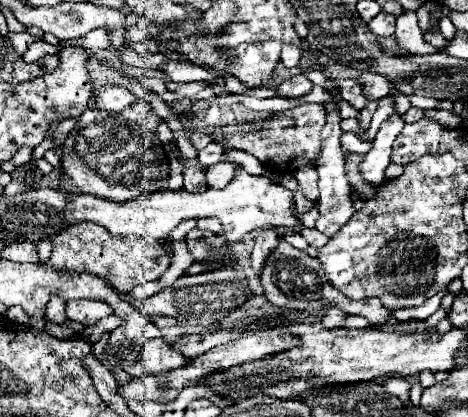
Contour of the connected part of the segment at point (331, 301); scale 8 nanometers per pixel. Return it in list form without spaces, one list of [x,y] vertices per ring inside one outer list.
[[[280,240],[280,244],[266,258],[262,272],[260,272],[260,282],[264,288],[264,296],[268,298],[270,304],[274,304],[278,308],[296,310],[306,316],[318,314],[328,308],[340,308],[346,314],[364,316],[370,324],[382,324],[390,318],[390,310],[384,310],[380,300],[376,300],[376,298],[364,298],[360,302],[354,302],[354,300],[348,300],[342,292],[336,292],[336,288],[332,288],[332,284],[328,284],[328,278],[324,274],[320,260],[308,256],[302,250],[296,250],[286,240]]]

